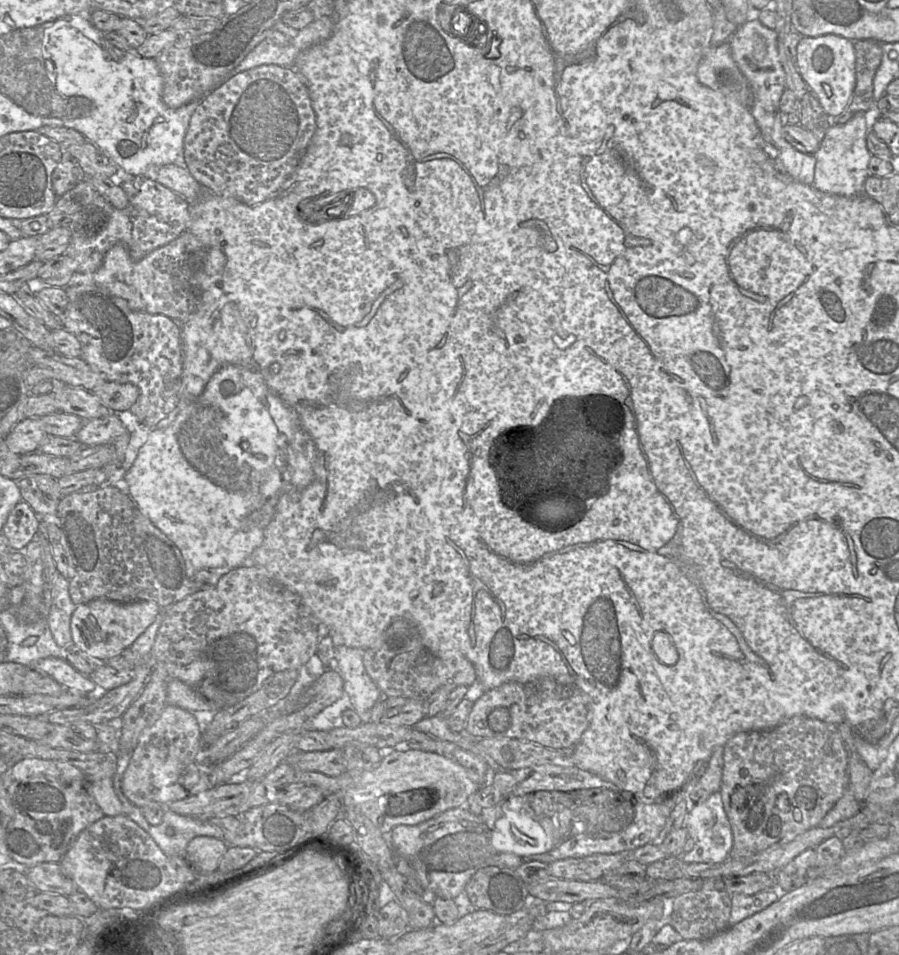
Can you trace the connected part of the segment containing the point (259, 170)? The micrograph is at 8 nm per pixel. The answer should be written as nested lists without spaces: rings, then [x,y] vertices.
[[[261,65],[234,76],[231,76],[221,86],[203,97],[191,116],[188,130],[183,143],[183,165],[193,178],[201,185],[204,191],[222,197],[234,198],[246,205],[261,204],[277,193],[290,177],[300,159],[304,155],[316,129],[316,116],[312,107],[307,86],[299,73],[294,68],[286,68],[278,65]]]

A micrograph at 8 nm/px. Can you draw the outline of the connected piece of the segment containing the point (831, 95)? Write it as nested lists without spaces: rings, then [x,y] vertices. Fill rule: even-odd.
[[[826,34],[818,37],[803,36],[797,45],[798,71],[830,117],[837,117],[847,107],[856,85],[854,43],[842,36]]]

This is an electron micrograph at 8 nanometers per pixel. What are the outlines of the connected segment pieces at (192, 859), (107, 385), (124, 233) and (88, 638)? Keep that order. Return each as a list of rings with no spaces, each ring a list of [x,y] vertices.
[[[196,836],[187,845],[186,859],[197,874],[209,874],[218,869],[228,844],[210,836]]]
[[[109,380],[90,392],[112,412],[129,410],[140,394],[139,388],[132,383],[118,383]]]
[[[145,176],[132,177],[120,186],[128,198],[128,204],[124,209],[116,209],[101,195],[98,195],[89,206],[78,213],[78,218],[70,225],[71,240],[62,255],[68,256],[72,260],[74,272],[94,273],[101,266],[107,251],[116,244],[124,244],[130,257],[134,261],[140,261],[153,250],[170,243],[183,232],[188,231],[190,202],[179,194]]]
[[[105,598],[78,605],[70,622],[72,642],[88,657],[106,660],[129,648],[154,621],[160,608],[153,601],[116,602]]]

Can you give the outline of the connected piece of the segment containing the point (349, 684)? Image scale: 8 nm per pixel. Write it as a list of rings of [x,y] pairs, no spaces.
[[[337,644],[334,648],[334,665],[344,682],[352,708],[358,712],[370,711],[381,692],[370,678],[363,664],[364,649]]]

